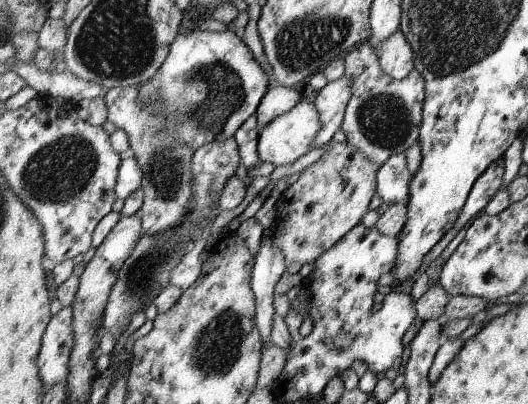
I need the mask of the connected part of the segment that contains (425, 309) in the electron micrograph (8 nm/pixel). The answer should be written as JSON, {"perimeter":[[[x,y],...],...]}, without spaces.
{"perimeter":[[[435,285],[415,303],[417,317],[410,329],[405,333],[405,346],[411,345],[411,341],[415,339],[423,327],[423,323],[429,320],[443,320],[445,307],[449,303],[450,296],[443,290],[443,287]]]}

